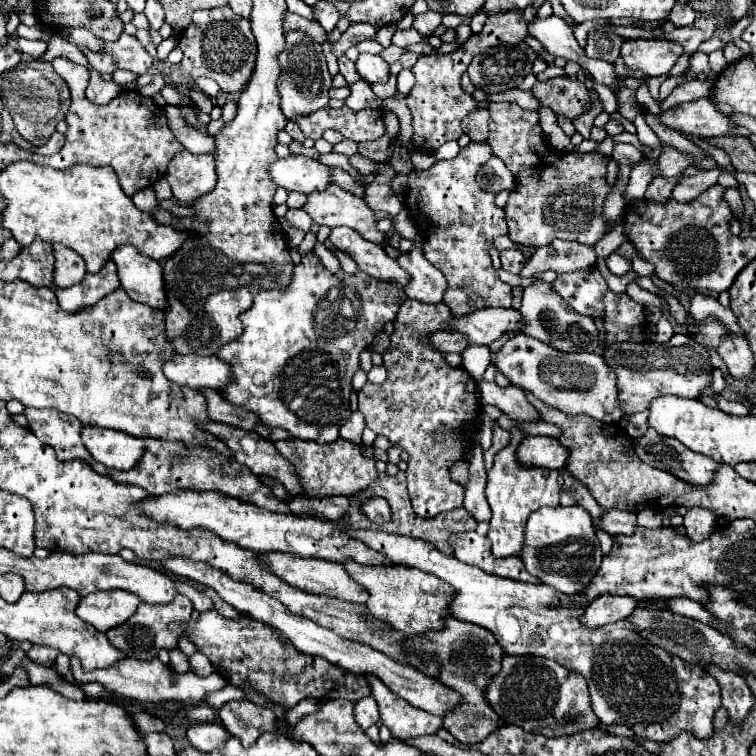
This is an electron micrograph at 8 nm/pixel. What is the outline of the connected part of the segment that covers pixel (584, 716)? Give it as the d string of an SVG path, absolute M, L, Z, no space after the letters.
M504 656L502 672L488 684L488 702L506 724L520 726L542 736L564 736L596 728L598 720L590 708L588 686L580 674L568 672L558 662L536 656Z

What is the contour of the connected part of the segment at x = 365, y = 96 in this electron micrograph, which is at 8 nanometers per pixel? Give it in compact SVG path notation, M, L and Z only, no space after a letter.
M358 80L354 84L350 84L350 98L346 102L352 102L354 110L360 110L360 104L368 104L372 108L382 108L382 100L378 100L374 96L374 92L370 90L370 84L364 80Z

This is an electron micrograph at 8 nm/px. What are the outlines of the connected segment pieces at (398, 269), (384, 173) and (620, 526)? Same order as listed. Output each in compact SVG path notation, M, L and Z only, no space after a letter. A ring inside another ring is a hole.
M332 228L328 240L332 242L332 246L336 250L346 252L352 260L356 260L356 264L360 266L362 272L366 272L378 280L384 280L384 282L394 282L400 288L408 286L410 276L394 258L390 258L384 252L384 248L380 244L372 244L372 242L364 240L352 228Z
M386 166L380 170L380 174L370 184L366 184L362 200L368 204L370 210L392 216L404 208L404 198L390 190L392 178L394 178L394 170L392 166Z
M608 510L600 516L596 528L614 534L614 532L622 532L628 534L632 532L632 528L636 526L636 514L634 512L624 512L624 510Z

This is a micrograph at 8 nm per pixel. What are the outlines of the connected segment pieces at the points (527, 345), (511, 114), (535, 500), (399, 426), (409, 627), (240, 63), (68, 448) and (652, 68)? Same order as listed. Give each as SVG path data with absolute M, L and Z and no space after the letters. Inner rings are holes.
M516 334L492 354L494 366L518 388L532 392L544 404L564 414L588 414L600 422L618 422L624 414L616 408L616 378L608 376L604 358L592 352L560 352L526 334Z
M490 102L490 136L492 154L498 156L518 180L518 192L510 194L506 204L508 236L514 242L544 246L552 240L576 240L596 244L610 226L602 220L604 198L610 192L606 182L606 156L600 152L572 154L556 152L546 144L538 124L538 112L530 112L510 102Z
M512 430L512 442L504 450L500 450L494 458L494 466L488 472L488 484L486 484L486 498L492 508L492 520L488 538L492 542L492 554L496 558L508 558L508 556L520 556L524 548L524 528L526 520L532 512L536 512L542 506L558 506L558 496L562 490L562 476L556 470L546 468L520 468L516 464L516 444L520 444L524 432Z
M406 298L404 304L398 310L398 316L394 320L394 332L392 332L392 348L390 352L384 354L384 366L388 368L388 380L382 386L376 384L366 384L358 392L358 410L362 412L366 426L374 430L376 434L386 436L392 444L400 444L408 454L408 494L412 500L412 508L418 516L422 518L432 518L438 516L440 512L454 510L462 506L464 500L464 488L456 482L450 480L448 476L448 464L454 460L460 460L464 452L470 448L470 430L474 428L478 416L480 416L480 402L476 398L476 382L464 368L452 368L444 362L442 354L436 352L434 348L428 348L426 336L436 331L450 331L446 322L452 318L450 308L440 302L440 304L422 304L420 300L410 300ZM446 428L462 428L460 434L446 438L442 442L436 442L432 434L436 430L446 430Z
M344 560L342 564L350 578L366 588L366 608L382 624L396 628L406 636L442 628L444 616L448 616L448 592L452 592L452 588L448 588L448 584L442 580L436 580L436 576L428 576L426 572L416 572L416 568L404 566L368 566L356 564L354 560Z
M230 6L196 10L190 26L180 34L178 48L184 52L180 64L170 66L170 78L176 86L206 76L218 82L224 92L242 92L256 68L256 40L250 28L250 20L236 16Z
M26 408L24 416L30 422L32 434L44 444L52 446L56 450L58 460L64 462L64 460L80 458L90 464L90 454L80 438L82 424L80 420L76 420L76 416L68 416L52 410L36 410L36 408Z
M626 40L622 44L624 62L648 76L666 76L682 52L680 44L668 40Z

